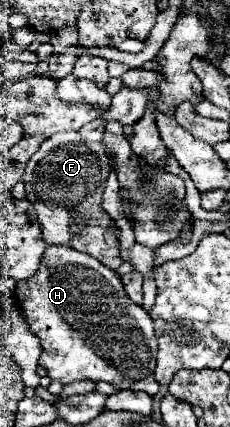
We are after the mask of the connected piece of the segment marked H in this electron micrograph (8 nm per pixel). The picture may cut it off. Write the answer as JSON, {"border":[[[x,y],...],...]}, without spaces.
{"border":[[[48,246],[38,272],[24,282],[16,282],[16,296],[22,312],[26,314],[30,330],[40,340],[40,366],[48,370],[48,376],[52,380],[58,380],[62,384],[78,380],[104,380],[116,384],[120,390],[142,390],[150,396],[158,392],[160,386],[154,380],[154,356],[158,342],[150,314],[126,296],[122,282],[114,270],[106,268],[86,254],[74,252],[74,248]]]}

